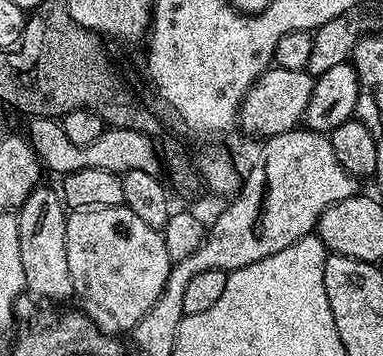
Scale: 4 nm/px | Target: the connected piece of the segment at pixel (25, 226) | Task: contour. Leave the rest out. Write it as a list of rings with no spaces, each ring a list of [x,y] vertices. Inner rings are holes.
[[[40,186],[31,192],[26,202],[20,205],[16,220],[18,222],[18,241],[21,251],[21,266],[26,276],[26,289],[41,292],[48,301],[65,300],[74,295],[72,275],[69,274],[68,254],[65,249],[65,226],[67,210],[60,193]]]

